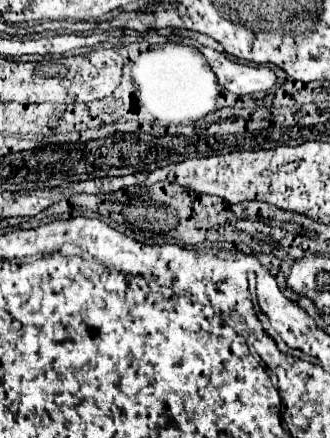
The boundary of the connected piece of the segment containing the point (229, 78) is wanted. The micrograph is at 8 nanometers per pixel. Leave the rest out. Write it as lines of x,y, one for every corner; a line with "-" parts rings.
190,38
184,42
190,46
196,46
204,54
206,62
210,64
212,72
218,78
218,84
224,86
228,92
254,94
260,90
270,90
276,84
276,74
268,66
260,66
260,68
258,66
246,66
246,64
234,62
234,60
226,58
224,54
220,54
212,48
206,48
206,46
190,40

